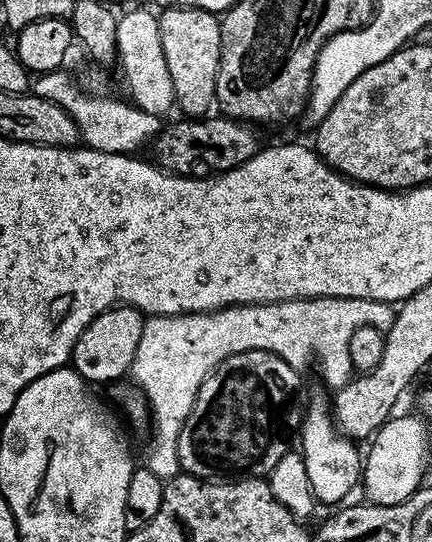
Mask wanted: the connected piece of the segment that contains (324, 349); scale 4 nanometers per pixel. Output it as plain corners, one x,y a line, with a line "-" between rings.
302,297
301,299
293,299
292,301
278,301
277,303
269,303
268,305
231,305
228,309
215,309
212,313
178,313
172,317
152,317
148,316
143,322
143,330
141,331
141,343
137,343
137,355
131,364
130,376
133,378
134,384
139,386
139,390
145,395
147,405
151,409
151,425
155,429
155,438
151,441
151,450
147,453
146,468
153,471
153,475
164,479
179,476
181,470
179,467
179,456
177,455
177,439
181,435
181,427
185,423
185,419
189,419
189,411
193,411
193,403
197,399
197,391
201,391
201,383
205,383
205,379
213,372
216,367
225,359
229,359
233,355
237,355
241,351
269,351
273,355
277,355
281,359
285,359
285,363
289,363
289,367
305,371
311,363
311,353
319,356
319,361
323,364
323,381
328,385
331,391
345,387
353,379
353,370
351,360
349,359
349,335
353,335
353,331
357,331
357,327
377,327
377,331
387,334
393,327
397,309
392,302
374,301
373,299
353,299
352,297

